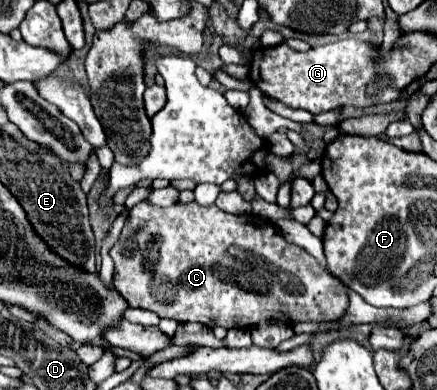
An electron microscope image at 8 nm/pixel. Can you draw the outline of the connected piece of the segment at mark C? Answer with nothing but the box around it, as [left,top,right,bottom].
[110,202,348,329]

